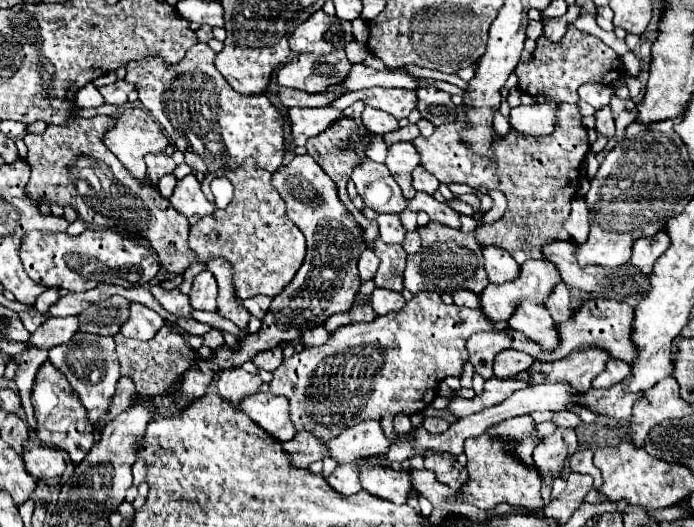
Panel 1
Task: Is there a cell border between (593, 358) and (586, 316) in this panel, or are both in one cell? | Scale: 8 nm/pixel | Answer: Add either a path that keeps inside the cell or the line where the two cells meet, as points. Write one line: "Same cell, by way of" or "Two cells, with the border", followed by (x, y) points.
Two cells, with the border (534, 361), (552, 362), (562, 360), (571, 354), (573, 350), (582, 349), (586, 345), (600, 346), (600, 349), (608, 350), (612, 358)

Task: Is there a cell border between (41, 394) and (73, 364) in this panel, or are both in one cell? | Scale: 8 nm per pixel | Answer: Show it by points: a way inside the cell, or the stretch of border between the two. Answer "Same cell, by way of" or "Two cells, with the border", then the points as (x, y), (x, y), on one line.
Two cells, with the border (48, 361), (55, 368), (63, 371), (72, 389), (79, 395), (84, 409), (87, 409), (88, 421), (91, 421), (91, 424), (96, 426)

